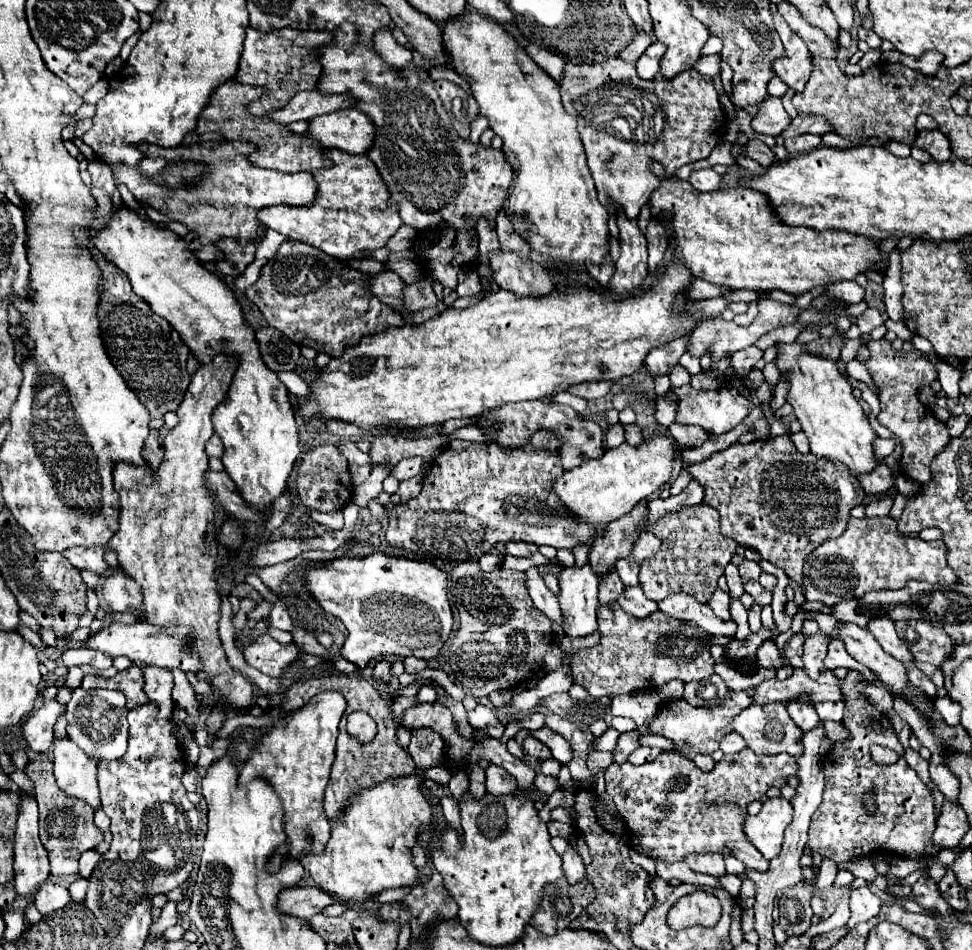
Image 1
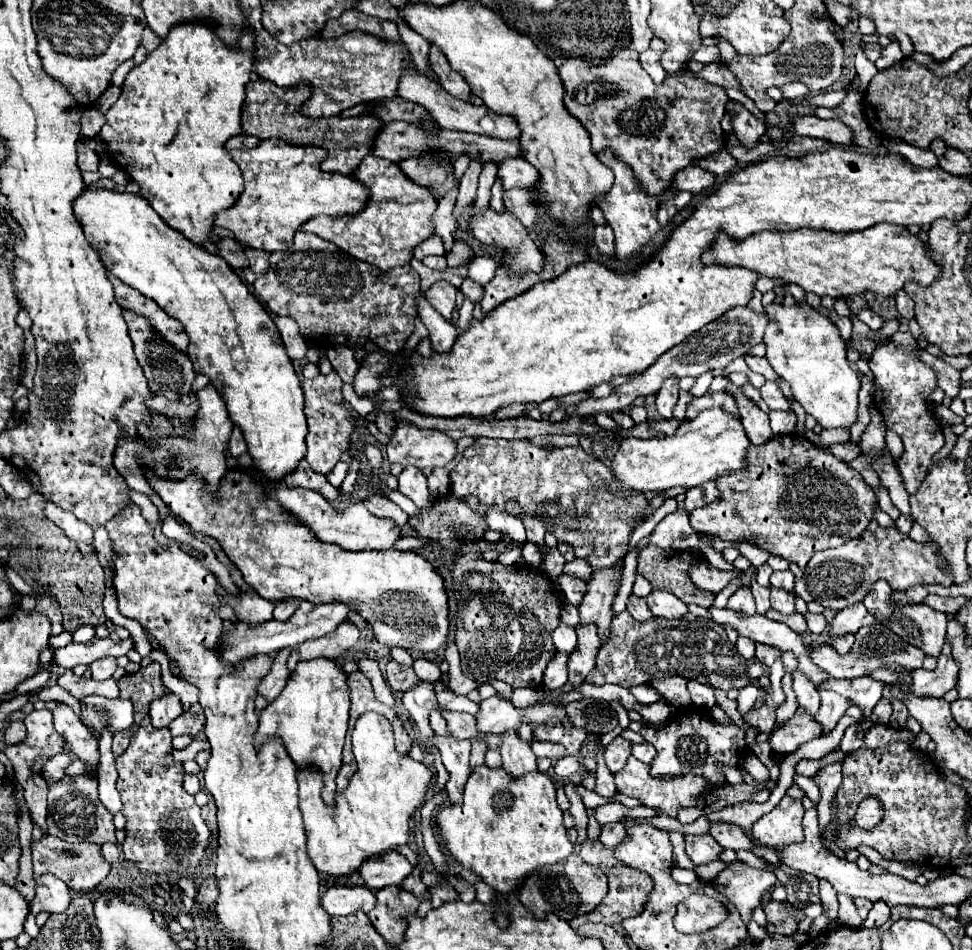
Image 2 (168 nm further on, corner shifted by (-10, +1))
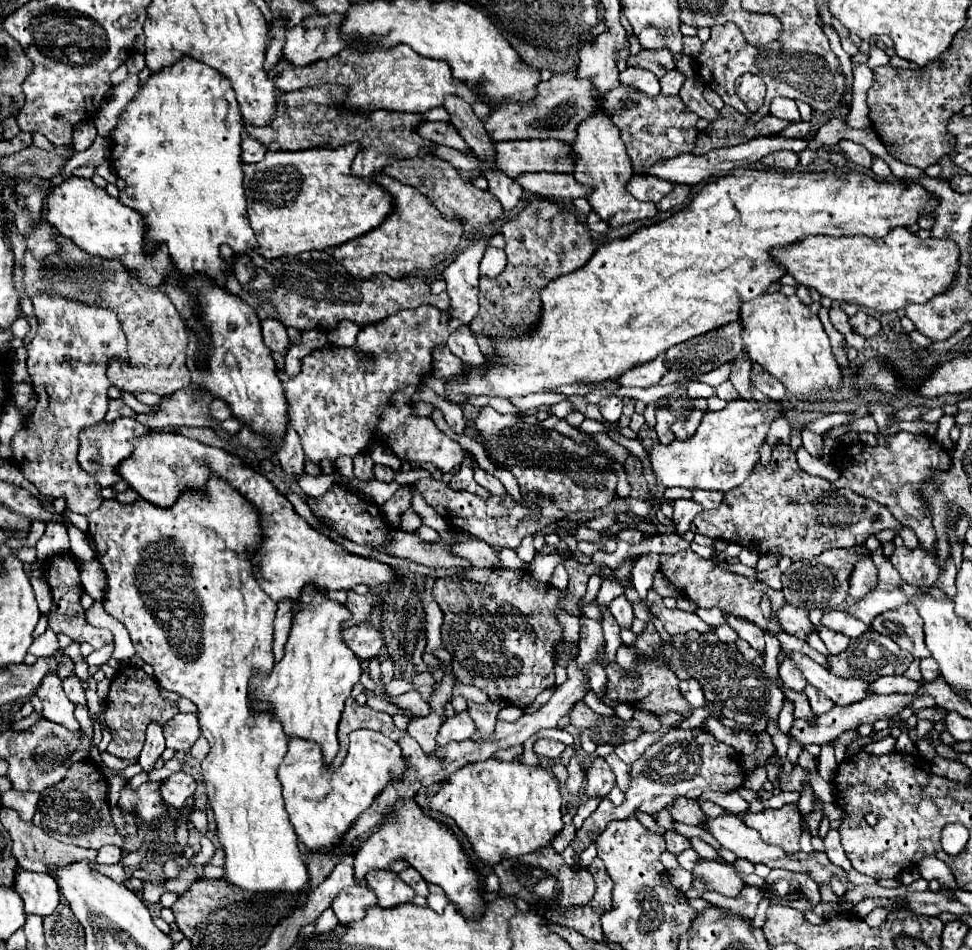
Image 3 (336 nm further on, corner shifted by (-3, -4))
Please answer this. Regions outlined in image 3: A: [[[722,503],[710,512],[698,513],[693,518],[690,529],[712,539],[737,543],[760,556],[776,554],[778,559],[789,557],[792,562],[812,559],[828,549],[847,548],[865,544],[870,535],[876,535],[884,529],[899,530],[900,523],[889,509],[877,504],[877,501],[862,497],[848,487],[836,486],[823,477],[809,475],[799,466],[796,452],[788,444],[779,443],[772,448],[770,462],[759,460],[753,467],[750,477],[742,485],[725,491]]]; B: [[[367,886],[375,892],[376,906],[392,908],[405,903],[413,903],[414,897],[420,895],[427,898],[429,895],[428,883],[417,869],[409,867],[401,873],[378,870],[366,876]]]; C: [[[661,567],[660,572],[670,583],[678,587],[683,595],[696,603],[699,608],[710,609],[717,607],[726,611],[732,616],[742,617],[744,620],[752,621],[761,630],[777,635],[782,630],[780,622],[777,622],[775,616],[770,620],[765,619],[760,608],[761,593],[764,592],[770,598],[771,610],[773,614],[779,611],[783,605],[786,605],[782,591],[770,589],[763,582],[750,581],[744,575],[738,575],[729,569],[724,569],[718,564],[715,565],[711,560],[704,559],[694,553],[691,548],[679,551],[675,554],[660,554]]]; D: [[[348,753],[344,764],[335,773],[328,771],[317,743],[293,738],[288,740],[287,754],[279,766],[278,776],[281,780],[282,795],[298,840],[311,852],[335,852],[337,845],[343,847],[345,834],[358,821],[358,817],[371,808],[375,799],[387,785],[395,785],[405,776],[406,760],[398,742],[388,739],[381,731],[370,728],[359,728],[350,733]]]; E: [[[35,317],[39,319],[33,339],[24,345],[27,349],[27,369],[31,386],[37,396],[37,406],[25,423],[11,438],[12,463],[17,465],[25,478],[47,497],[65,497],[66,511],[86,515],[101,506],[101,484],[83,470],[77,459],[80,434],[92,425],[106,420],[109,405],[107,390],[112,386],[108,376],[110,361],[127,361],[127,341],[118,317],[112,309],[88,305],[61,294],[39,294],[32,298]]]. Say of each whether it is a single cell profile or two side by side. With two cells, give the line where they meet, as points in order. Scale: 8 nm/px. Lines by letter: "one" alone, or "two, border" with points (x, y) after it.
A: one
B: two, border (398, 874), (407, 884), (416, 894)
C: one
D: one
E: one

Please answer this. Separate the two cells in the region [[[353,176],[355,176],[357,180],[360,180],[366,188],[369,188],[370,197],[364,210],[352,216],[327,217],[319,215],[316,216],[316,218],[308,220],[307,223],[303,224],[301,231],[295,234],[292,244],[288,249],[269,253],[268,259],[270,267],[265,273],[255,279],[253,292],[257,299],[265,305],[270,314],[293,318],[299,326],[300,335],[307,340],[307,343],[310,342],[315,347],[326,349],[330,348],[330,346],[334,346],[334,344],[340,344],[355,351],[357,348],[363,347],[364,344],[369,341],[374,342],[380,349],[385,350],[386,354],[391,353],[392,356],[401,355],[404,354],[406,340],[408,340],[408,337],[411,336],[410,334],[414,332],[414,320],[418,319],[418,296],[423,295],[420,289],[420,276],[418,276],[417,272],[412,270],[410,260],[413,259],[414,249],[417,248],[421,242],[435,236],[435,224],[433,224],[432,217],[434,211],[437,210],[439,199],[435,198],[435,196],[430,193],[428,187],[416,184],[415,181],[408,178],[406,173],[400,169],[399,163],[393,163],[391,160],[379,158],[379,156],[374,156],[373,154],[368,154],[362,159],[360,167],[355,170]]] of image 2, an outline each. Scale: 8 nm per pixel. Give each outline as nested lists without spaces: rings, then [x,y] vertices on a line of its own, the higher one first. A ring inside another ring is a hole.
[[[368,154],[362,159],[353,176],[369,188],[370,197],[362,212],[352,216],[316,216],[303,224],[301,231],[318,235],[333,243],[356,260],[372,264],[381,272],[410,265],[414,249],[435,236],[433,214],[439,199],[430,193],[428,187],[416,184],[399,167],[399,163]]]
[[[297,232],[291,246],[285,250],[269,253],[270,267],[259,275],[253,284],[254,295],[275,316],[290,317],[299,326],[300,335],[321,349],[334,344],[344,345],[355,351],[366,342],[374,342],[392,356],[404,354],[406,340],[414,332],[414,320],[418,319],[417,299],[423,295],[420,276],[406,265],[381,272],[372,264],[361,262],[338,249],[333,243],[316,234]]]

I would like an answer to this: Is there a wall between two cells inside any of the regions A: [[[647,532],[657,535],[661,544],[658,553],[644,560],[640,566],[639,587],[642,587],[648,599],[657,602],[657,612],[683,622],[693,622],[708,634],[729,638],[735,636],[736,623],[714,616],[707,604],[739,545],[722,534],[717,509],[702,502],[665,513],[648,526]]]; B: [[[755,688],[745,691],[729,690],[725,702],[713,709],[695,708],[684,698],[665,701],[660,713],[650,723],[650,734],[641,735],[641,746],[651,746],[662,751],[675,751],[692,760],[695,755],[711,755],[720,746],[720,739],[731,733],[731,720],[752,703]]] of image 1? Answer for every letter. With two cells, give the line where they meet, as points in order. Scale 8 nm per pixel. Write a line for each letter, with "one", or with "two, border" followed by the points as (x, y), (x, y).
A: two, border (657, 602), (671, 592), (685, 592), (706, 604)
B: two, border (650, 733), (666, 736), (673, 743), (673, 750)

